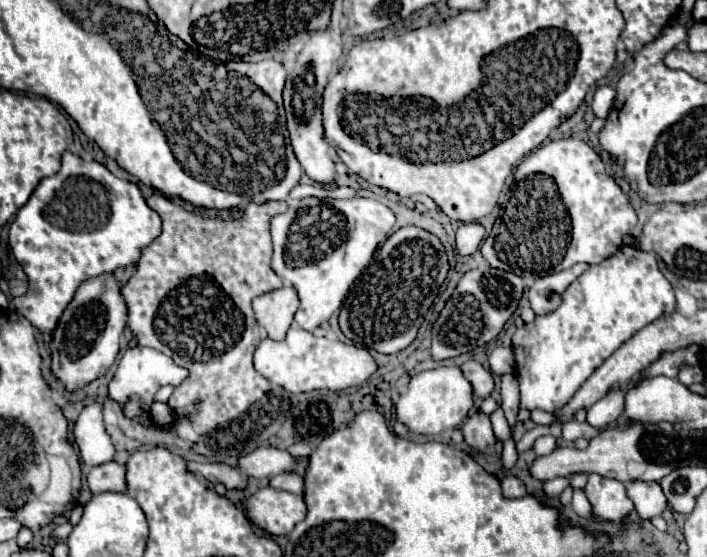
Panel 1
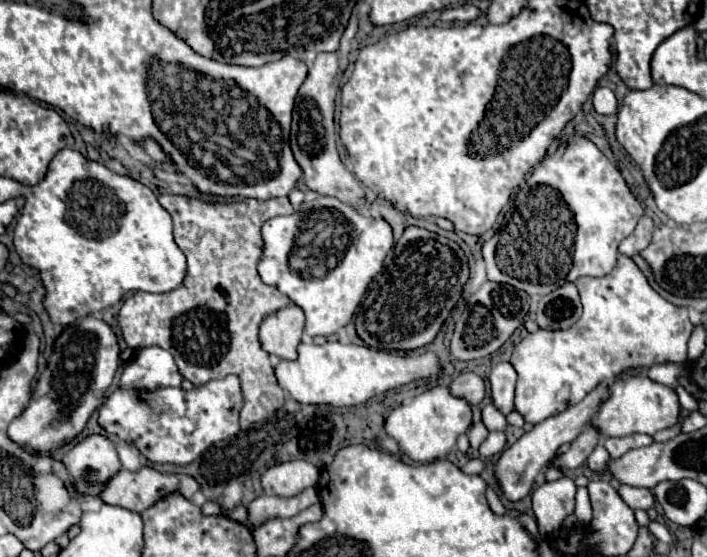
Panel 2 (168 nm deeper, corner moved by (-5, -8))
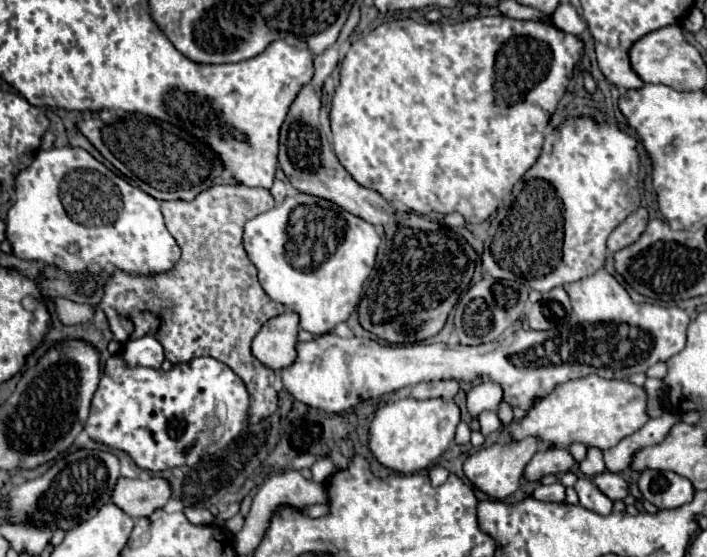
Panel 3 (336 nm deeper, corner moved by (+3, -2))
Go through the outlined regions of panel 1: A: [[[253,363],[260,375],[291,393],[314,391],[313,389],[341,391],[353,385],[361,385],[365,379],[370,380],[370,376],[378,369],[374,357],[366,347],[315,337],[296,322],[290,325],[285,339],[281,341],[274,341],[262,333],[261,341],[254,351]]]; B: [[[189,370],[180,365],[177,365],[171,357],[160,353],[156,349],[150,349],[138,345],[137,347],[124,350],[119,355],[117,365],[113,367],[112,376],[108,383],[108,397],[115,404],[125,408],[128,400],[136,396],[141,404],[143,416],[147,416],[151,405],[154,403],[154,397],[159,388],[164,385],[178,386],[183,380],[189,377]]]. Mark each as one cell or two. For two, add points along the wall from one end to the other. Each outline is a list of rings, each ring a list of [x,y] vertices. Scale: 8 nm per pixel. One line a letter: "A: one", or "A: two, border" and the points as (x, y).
A: one
B: one

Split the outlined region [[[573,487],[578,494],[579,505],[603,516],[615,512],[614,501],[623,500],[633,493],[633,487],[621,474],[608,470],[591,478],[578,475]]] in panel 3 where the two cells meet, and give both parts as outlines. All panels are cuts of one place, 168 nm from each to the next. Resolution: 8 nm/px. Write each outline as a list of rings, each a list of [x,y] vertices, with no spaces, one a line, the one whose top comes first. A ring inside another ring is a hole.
[[[607,470],[591,478],[594,485],[598,486],[598,489],[613,501],[623,500],[633,493],[633,487],[619,473],[612,473]]]
[[[578,475],[576,483],[573,485],[576,494],[578,494],[579,505],[606,516],[611,515],[614,510],[614,501],[610,497],[604,495],[598,486],[594,485],[592,478]]]

